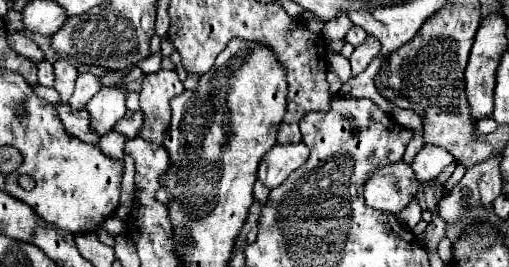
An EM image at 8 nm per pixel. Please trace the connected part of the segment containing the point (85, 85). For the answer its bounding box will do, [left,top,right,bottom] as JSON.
[67,72,101,110]

